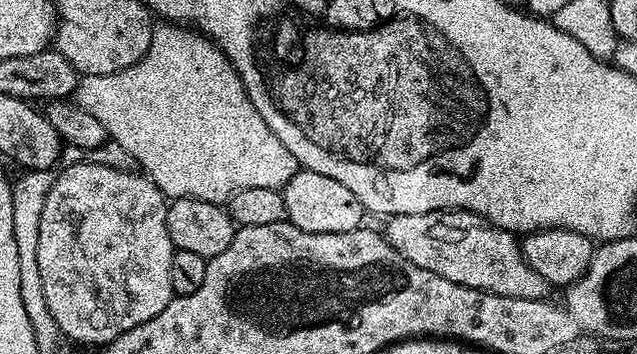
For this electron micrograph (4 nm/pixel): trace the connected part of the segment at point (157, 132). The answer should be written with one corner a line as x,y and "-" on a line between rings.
180,24
157,25
152,31
150,48
137,66
131,66
113,74
85,74
77,81
74,95
76,105
86,112
90,112
90,116
96,117
102,124
102,128
106,128
109,139
122,144
122,148
126,148
126,152
130,152
130,156
134,156
137,167
164,193
165,199
197,198
203,202
217,204
227,203
229,196
242,188
280,190
296,175
298,169
296,157
288,151
286,144
282,144
282,140
278,140
278,136
274,136
274,132
270,132
266,120
262,120
262,116
258,116
258,112
250,114
250,110
253,108
250,108
250,104
246,104
244,100
250,100
250,96
244,85
240,83
239,74
230,64
228,57
221,52
220,47
211,38
205,38
203,34
193,32

